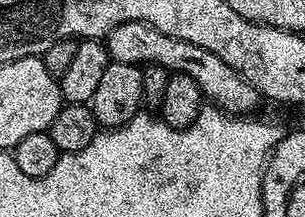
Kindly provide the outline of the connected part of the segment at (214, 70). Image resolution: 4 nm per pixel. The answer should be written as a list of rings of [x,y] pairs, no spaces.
[[[128,22],[119,24],[119,28],[112,30],[104,39],[109,49],[110,59],[114,62],[146,67],[161,66],[164,70],[186,74],[199,84],[202,95],[218,110],[224,110],[234,116],[249,116],[259,101],[257,89],[231,64],[223,64],[215,52],[207,52],[207,48],[199,48],[199,44],[187,44],[187,40],[175,40],[175,36],[167,36],[167,32],[159,32],[159,28],[151,28],[142,22]]]

